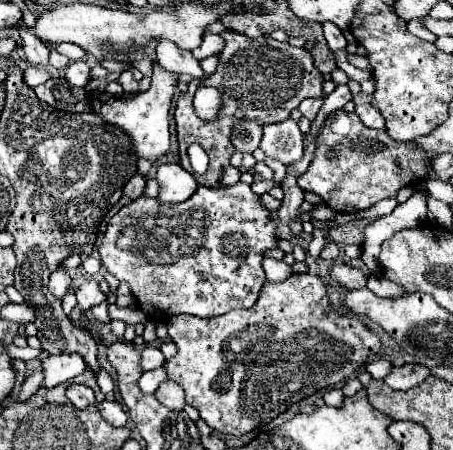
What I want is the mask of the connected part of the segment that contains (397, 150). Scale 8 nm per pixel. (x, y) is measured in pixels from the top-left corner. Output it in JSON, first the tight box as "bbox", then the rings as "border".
{"bbox":[298,110,434,212],"border":[[[334,110],[316,138],[314,160],[306,174],[298,178],[304,192],[314,192],[334,212],[360,212],[384,198],[394,198],[398,190],[426,180],[434,152],[426,152],[418,142],[396,142],[386,130],[372,130],[362,124],[356,112]]]}

